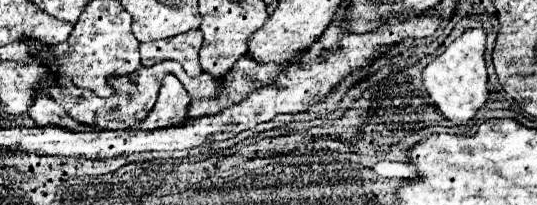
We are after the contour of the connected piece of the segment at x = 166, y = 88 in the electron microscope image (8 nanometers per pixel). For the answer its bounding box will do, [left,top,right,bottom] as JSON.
[136,75,190,131]

